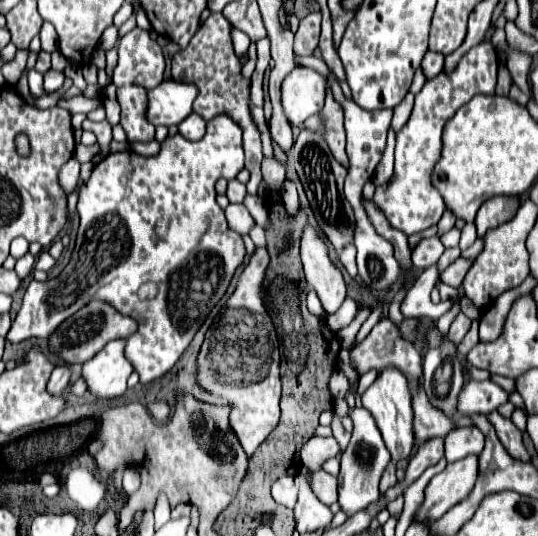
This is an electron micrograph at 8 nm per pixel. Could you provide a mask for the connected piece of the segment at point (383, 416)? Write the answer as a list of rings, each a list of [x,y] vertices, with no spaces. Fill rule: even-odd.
[[[387,367],[383,369],[375,383],[365,391],[363,395],[363,407],[371,411],[371,415],[377,421],[377,427],[383,435],[383,441],[391,453],[391,461],[381,477],[381,491],[387,491],[389,487],[393,487],[397,483],[395,479],[395,465],[399,459],[407,459],[411,455],[411,447],[413,447],[413,431],[411,431],[411,391],[407,385],[407,379],[403,377],[403,373],[395,367]]]

